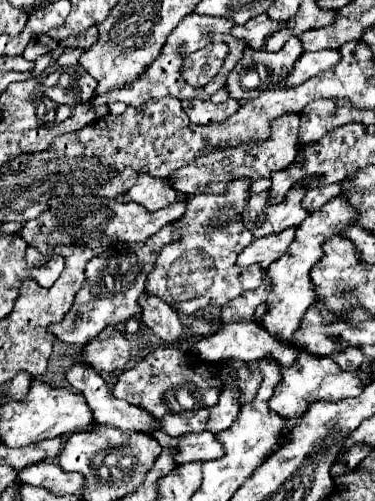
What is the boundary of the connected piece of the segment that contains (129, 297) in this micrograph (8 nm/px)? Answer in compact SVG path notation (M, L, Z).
M169 226L161 228L161 232L157 232L145 242L115 244L113 248L107 248L99 256L91 258L85 266L85 286L81 286L81 290L75 294L71 310L63 316L61 324L51 324L47 330L65 344L85 346L105 326L127 322L129 318L141 314L141 306L137 300L145 290L147 274L153 270L159 250L165 244L171 244L173 240L177 240L177 234L173 232L173 226Z

